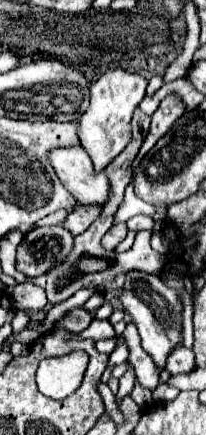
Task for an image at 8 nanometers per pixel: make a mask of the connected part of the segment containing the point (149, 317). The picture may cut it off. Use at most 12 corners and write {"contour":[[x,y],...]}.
{"contour":[[132,270],[120,294],[144,352],[164,370],[182,344],[182,298]]}

